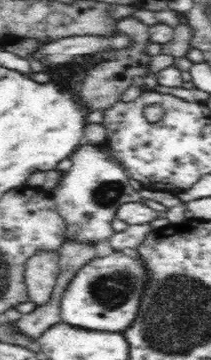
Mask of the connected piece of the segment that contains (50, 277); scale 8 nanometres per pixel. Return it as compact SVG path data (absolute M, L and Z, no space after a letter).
M35 251L29 255L24 268L28 299L43 304L51 296L60 273L58 251Z

